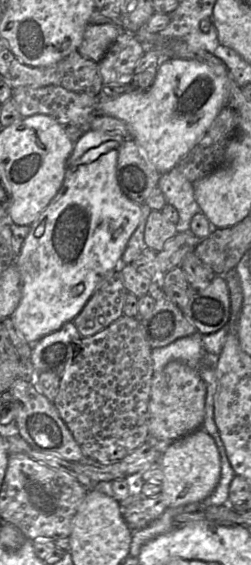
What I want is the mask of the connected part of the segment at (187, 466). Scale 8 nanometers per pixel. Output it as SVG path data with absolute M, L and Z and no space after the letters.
M204 429L174 440L159 461L163 472L162 492L167 508L177 508L207 498L216 488L221 473L220 455L212 436Z

